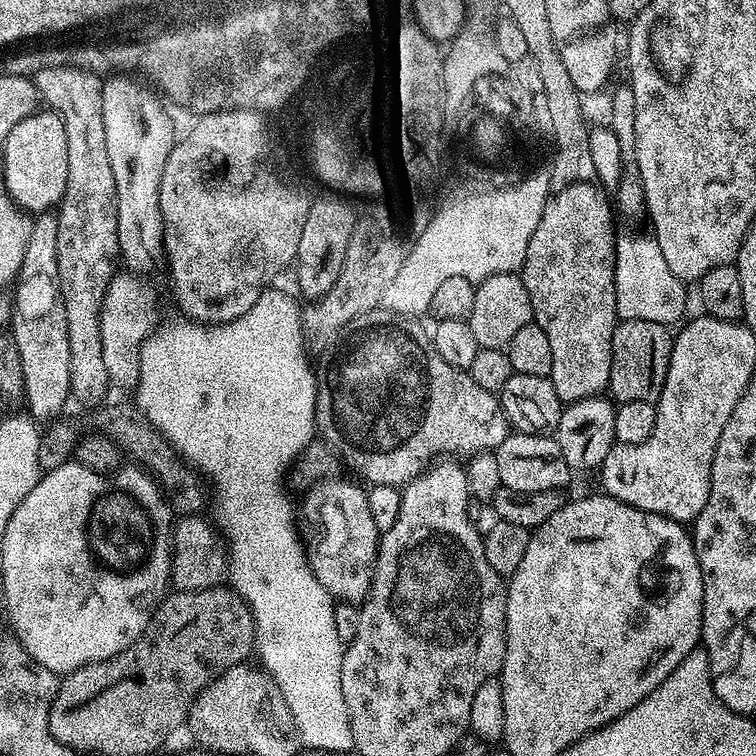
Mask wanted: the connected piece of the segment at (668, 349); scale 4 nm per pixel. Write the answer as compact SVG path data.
M628 320L618 332L618 363L614 369L614 379L610 385L611 391L616 391L615 399L655 401L664 388L668 378L668 371L672 365L672 348L674 345L674 332L669 325L645 320Z

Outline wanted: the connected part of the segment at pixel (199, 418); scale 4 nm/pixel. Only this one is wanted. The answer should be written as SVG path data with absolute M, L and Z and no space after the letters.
M269 290L260 295L258 302L254 302L254 306L246 315L228 324L198 324L187 318L180 318L177 324L172 324L169 328L157 327L140 349L140 371L134 384L134 393L136 392L137 406L144 411L143 419L158 430L160 436L171 444L181 457L184 455L193 464L193 469L199 470L204 476L208 475L216 487L215 523L221 529L228 528L222 532L226 541L226 576L229 581L232 579L231 587L252 609L252 616L256 620L258 656L260 652L260 660L264 663L261 665L279 685L278 691L284 697L286 712L292 715L291 723L298 733L299 743L309 744L310 747L318 748L322 752L351 753L354 748L352 723L350 714L346 710L346 698L342 688L342 664L346 644L340 639L340 631L336 625L336 604L331 594L320 585L308 564L305 541L304 544L300 541L300 536L296 533L296 524L292 521L292 500L288 497L289 489L283 488L283 484L286 484L286 473L295 464L297 456L313 443L315 436L312 435L316 432L316 380L312 377L308 359L310 356L306 351L302 331L301 305L296 305L284 292Z

